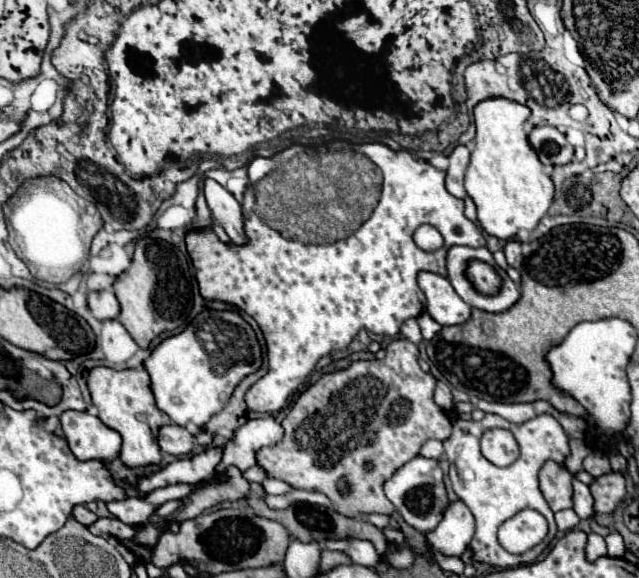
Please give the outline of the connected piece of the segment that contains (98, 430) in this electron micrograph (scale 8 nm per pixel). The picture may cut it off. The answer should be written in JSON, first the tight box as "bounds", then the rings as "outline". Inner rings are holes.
{"bounds":[60,411,122,465],"outline":[[[66,411],[60,415],[60,423],[64,439],[78,461],[98,459],[108,465],[118,457],[122,439],[98,417],[80,411]]]}

